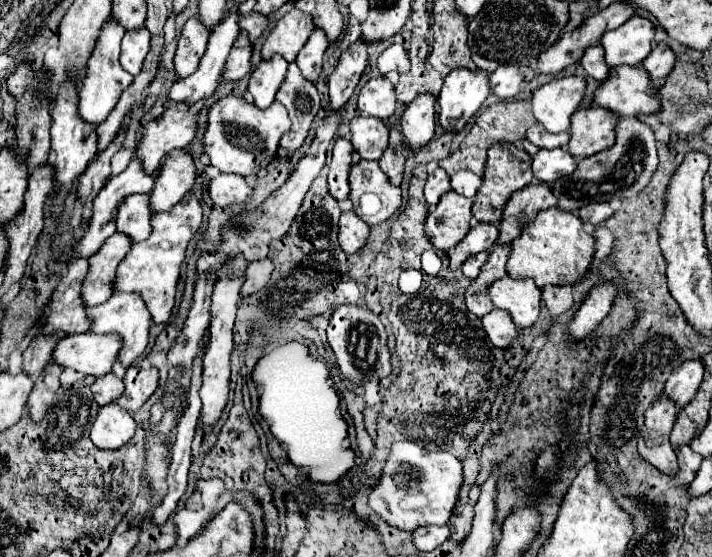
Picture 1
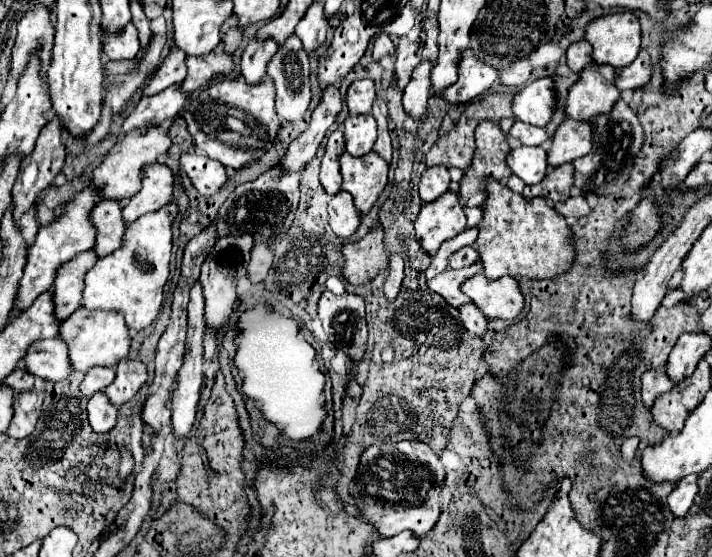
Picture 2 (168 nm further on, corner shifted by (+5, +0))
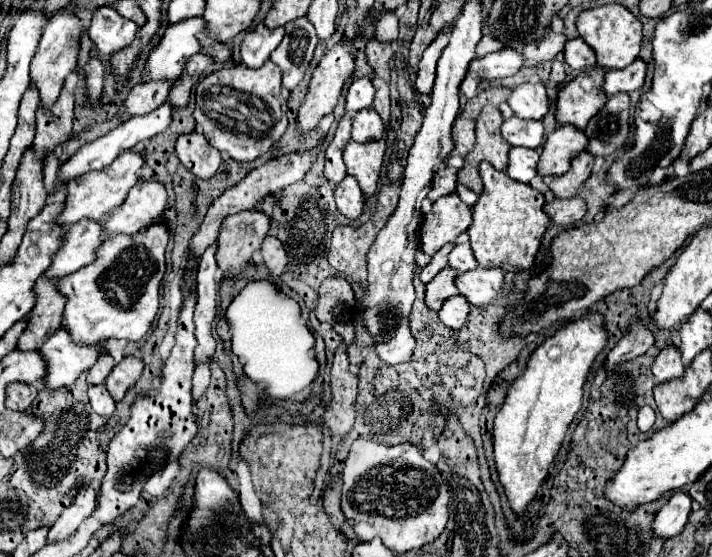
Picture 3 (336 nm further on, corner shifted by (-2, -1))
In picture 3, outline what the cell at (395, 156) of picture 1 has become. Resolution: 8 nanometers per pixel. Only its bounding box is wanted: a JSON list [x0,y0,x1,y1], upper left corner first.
[371,76,391,124]

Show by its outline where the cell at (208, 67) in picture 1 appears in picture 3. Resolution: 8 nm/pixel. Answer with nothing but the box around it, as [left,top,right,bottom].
[51,104,173,194]

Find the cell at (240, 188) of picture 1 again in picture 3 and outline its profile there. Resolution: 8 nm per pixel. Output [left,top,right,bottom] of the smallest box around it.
[175,130,221,178]

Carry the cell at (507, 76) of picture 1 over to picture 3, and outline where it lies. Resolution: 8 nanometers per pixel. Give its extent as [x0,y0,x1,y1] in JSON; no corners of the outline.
[523,28,567,62]

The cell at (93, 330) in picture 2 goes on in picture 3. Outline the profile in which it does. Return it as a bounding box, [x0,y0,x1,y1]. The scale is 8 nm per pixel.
[39,330,103,390]

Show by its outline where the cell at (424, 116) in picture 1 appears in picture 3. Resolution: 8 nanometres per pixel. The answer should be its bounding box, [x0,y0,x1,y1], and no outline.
[417,24,451,94]

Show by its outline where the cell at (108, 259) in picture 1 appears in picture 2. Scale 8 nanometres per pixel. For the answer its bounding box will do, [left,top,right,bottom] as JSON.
[54,249,100,319]

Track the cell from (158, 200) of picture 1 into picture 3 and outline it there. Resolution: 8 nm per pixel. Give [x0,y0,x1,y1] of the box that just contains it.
[103,182,167,236]

